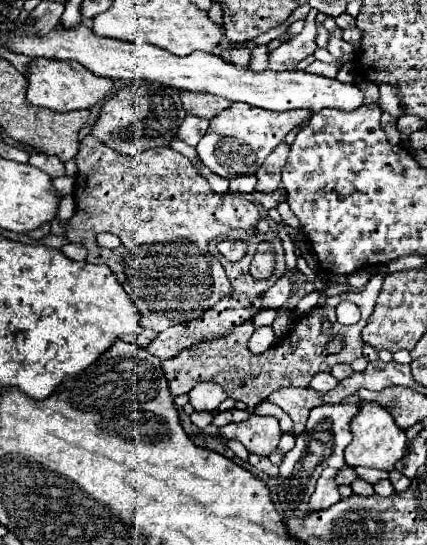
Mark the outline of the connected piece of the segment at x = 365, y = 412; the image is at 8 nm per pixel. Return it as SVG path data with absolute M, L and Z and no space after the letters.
M361 402L357 416L353 416L349 426L351 426L353 442L345 448L347 466L351 466L351 468L369 466L369 468L391 472L395 468L395 464L403 458L405 446L407 446L407 436L401 428L397 428L393 416L385 408L381 408L379 404Z

